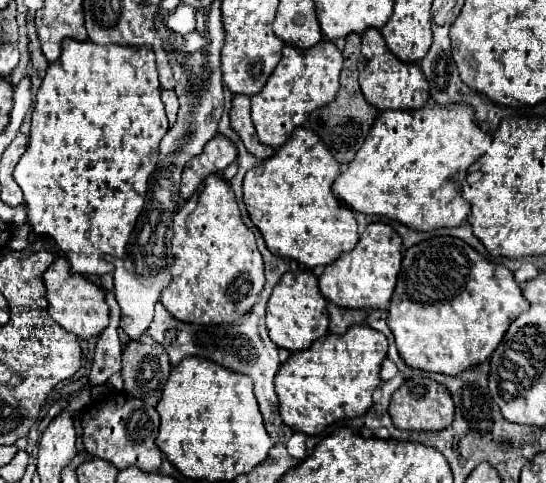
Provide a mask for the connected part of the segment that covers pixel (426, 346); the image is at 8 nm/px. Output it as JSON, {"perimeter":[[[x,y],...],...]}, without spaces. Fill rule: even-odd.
{"perimeter":[[[434,236],[404,250],[402,270],[388,308],[388,328],[396,338],[396,348],[410,368],[458,374],[488,360],[508,326],[518,314],[528,310],[528,300],[516,284],[514,274],[496,262],[486,260],[466,242],[452,236]]]}

